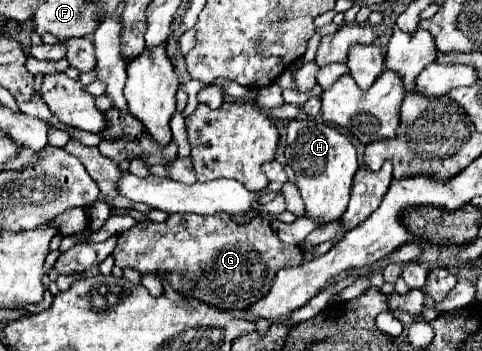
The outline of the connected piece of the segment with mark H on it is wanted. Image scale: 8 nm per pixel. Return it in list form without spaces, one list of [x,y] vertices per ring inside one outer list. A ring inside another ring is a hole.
[[[290,120],[286,164],[296,172],[296,186],[306,204],[306,216],[318,218],[326,224],[344,214],[350,200],[352,176],[358,170],[358,160],[352,142],[338,132],[338,128],[318,120]]]

